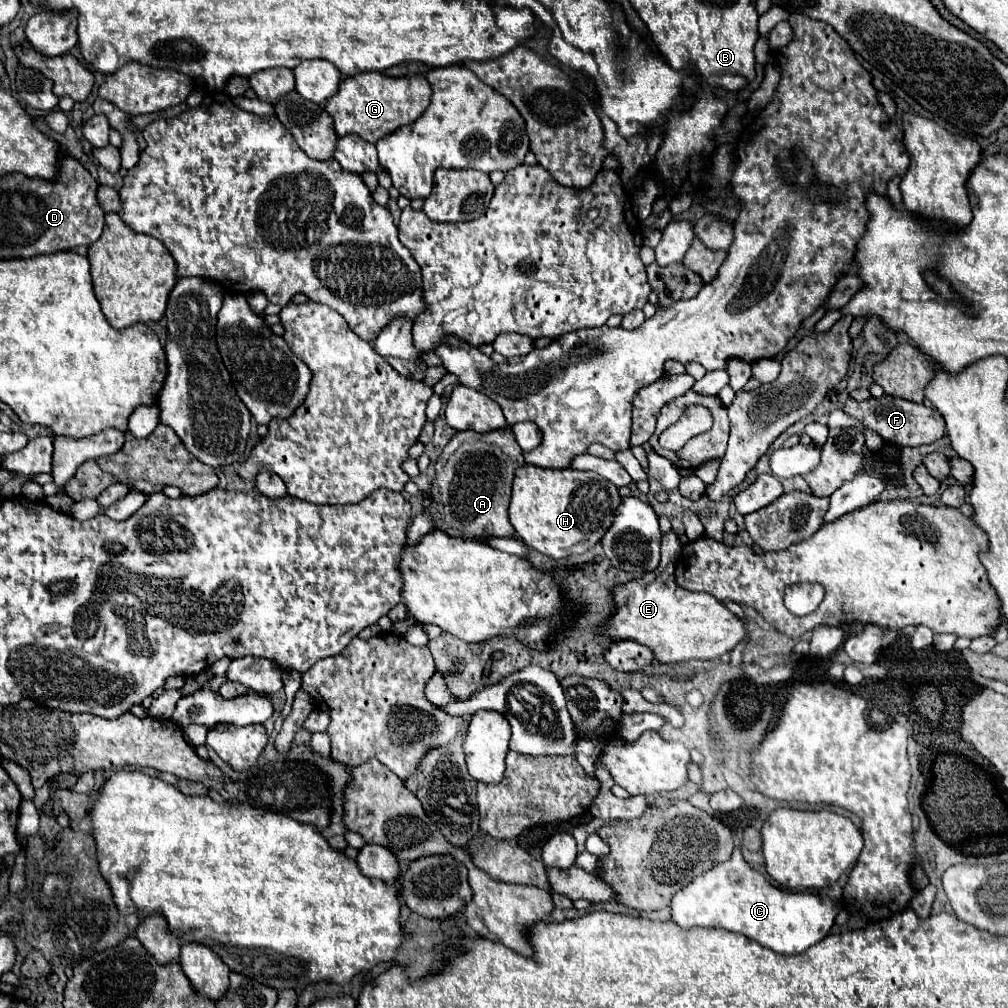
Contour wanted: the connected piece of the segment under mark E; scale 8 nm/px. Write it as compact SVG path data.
M671 529L663 535L661 563L641 579L615 587L617 613L605 627L605 635L613 639L635 639L651 647L659 663L679 663L689 659L715 659L731 653L747 635L743 621L733 615L721 601L709 593L693 593L675 583L675 563L681 543Z

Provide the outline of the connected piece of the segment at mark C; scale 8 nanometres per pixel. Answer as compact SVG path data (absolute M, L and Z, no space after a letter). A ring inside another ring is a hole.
M735 849L729 861L709 869L709 873L677 891L671 901L671 911L673 921L683 929L723 927L727 931L743 933L777 953L797 955L827 937L841 905L841 899L831 899L827 895L781 891L755 871L741 857L741 851Z

